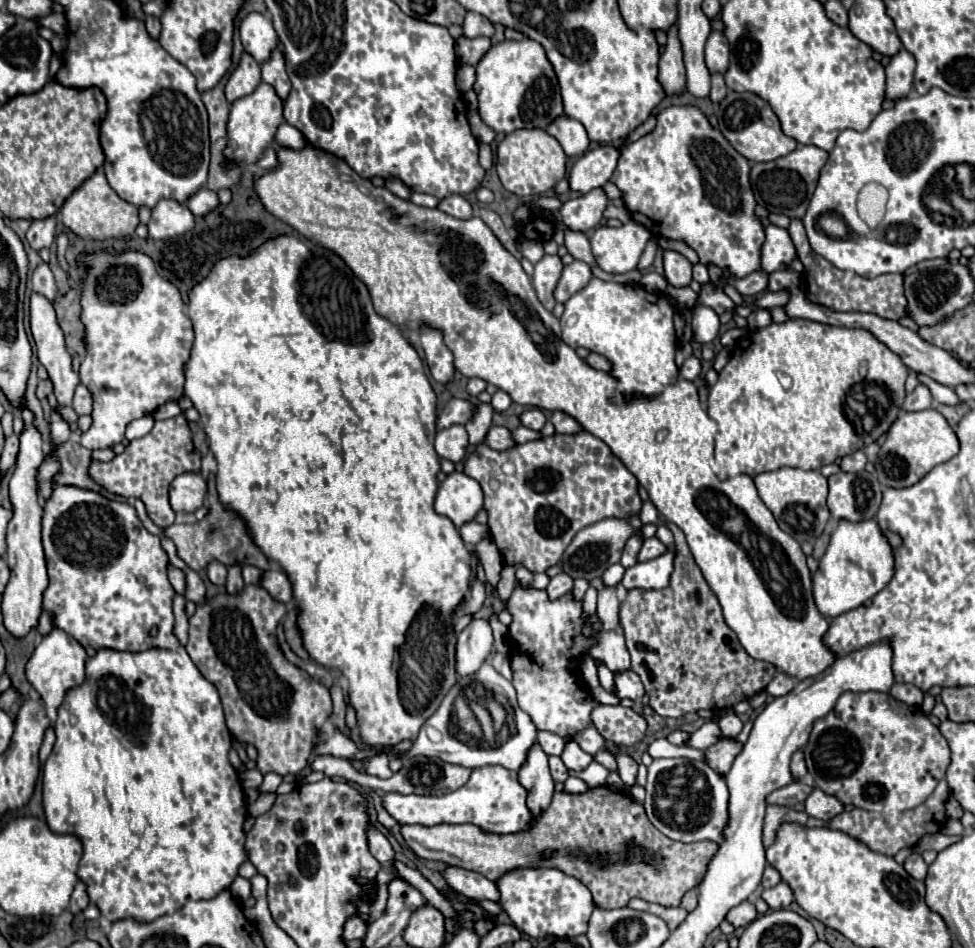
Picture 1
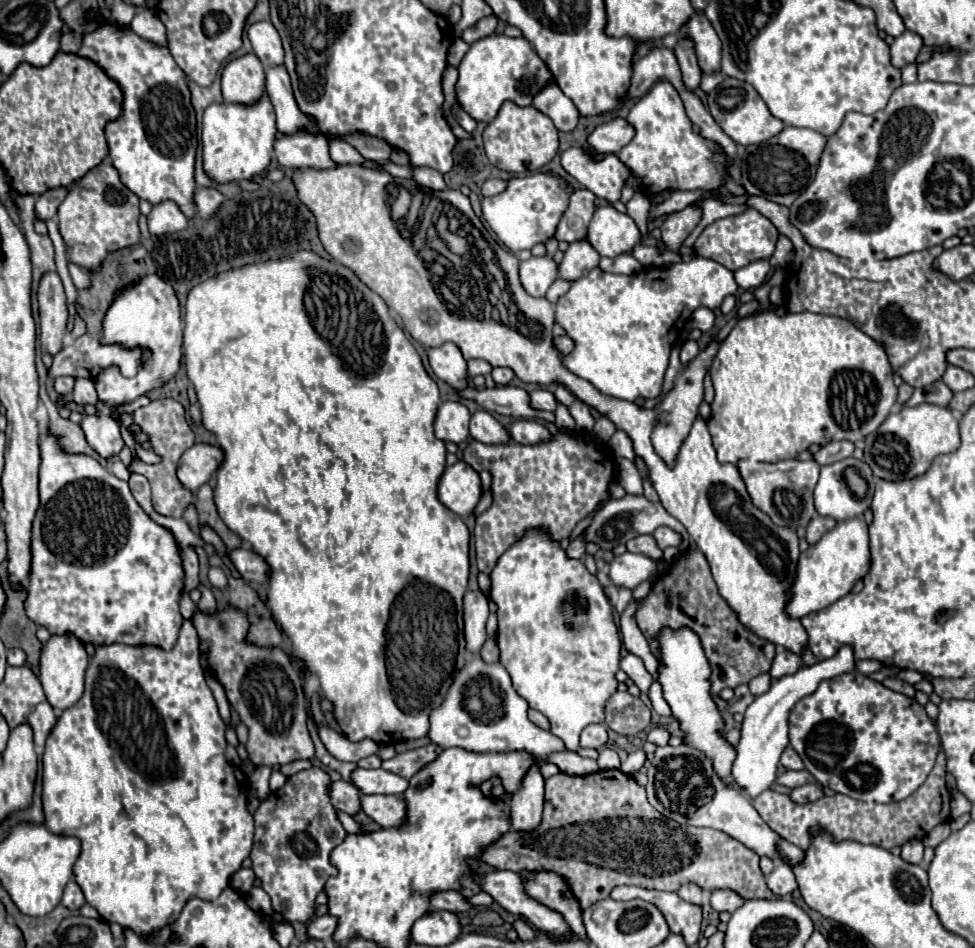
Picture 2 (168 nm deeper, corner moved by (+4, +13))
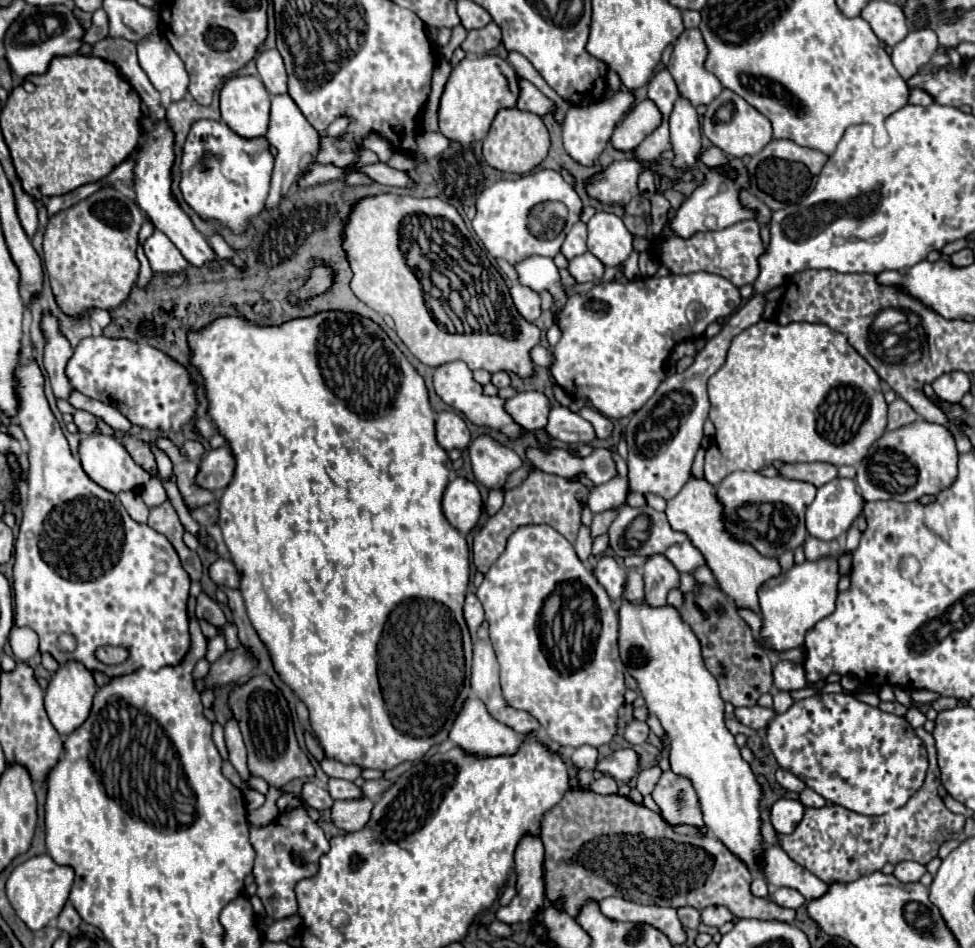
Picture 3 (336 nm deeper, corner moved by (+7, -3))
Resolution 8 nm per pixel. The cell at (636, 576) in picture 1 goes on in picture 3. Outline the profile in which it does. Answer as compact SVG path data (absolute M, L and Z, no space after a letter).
M603 556L597 562L595 568L595 576L599 580L599 584L607 590L611 600L621 600L623 592L625 592L625 584L627 584L627 570L619 564L615 564L615 560L611 556Z

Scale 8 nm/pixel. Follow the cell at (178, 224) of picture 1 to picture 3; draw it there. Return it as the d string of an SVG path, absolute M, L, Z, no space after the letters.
M155 230L145 240L143 248L145 248L145 256L149 258L153 272L177 274L183 268L187 268L187 260L181 256L179 248L161 230Z

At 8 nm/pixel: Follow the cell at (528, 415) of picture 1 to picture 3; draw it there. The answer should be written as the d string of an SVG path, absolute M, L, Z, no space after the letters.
M551 406L549 424L545 430L553 438L563 440L567 444L589 444L591 440L595 440L593 426L579 414L573 414L569 408L563 406Z

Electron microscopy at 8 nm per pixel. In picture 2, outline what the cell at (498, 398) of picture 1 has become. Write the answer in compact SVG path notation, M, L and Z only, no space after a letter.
M492 368L492 378L496 384L504 386L514 378L514 372L510 368Z

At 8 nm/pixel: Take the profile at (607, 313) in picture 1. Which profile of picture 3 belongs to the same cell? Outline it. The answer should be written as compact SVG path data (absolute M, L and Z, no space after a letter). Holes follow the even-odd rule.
M695 272L687 276L663 276L663 278L639 278L627 284L597 282L583 294L573 294L565 302L565 308L557 312L555 320L561 328L561 340L553 348L555 364L551 376L555 382L575 400L589 400L607 418L625 418L645 406L665 380L665 362L671 350L683 342L699 338L705 328L729 314L741 304L739 290L725 278L709 272ZM687 308L695 308L695 322L687 318Z

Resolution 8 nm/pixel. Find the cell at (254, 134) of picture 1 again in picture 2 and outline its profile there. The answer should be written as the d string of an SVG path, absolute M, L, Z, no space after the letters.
M264 94L256 104L210 104L202 118L202 164L206 176L216 184L250 180L260 176L272 162L276 140L276 116Z

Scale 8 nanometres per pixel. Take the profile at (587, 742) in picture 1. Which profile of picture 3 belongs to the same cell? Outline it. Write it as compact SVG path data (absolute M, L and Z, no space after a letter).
M579 746L571 752L573 764L577 764L583 770L593 770L597 764L597 748L593 746Z

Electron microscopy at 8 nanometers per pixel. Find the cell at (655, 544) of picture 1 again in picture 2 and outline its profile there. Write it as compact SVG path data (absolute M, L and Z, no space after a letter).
M658 528L654 532L654 538L662 550L668 546L680 546L682 544L682 536L678 532L674 532L672 528Z

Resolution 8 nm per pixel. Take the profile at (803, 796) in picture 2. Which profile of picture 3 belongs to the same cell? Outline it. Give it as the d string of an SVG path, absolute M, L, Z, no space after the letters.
M777 800L771 808L773 828L781 834L791 834L803 818L803 804L799 800Z

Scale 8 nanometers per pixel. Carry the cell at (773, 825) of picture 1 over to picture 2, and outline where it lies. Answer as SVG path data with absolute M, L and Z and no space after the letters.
M940 750L936 764L932 772L928 774L926 782L910 794L906 800L894 802L894 804L866 804L862 800L854 800L844 794L834 794L834 796L822 796L816 802L808 804L792 804L786 794L778 794L774 790L764 790L754 798L754 808L760 812L764 822L778 832L784 840L796 844L802 850L808 850L812 844L812 834L810 828L818 826L822 832L830 834L834 842L844 842L844 840L854 840L860 844L876 844L880 848L894 848L894 846L904 846L908 840L918 838L922 840L934 826L948 822L950 820L950 792L944 782L946 776L946 756Z

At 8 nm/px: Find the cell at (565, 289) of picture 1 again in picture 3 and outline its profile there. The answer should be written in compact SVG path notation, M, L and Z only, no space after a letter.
M585 252L569 260L569 274L575 278L577 284L599 282L603 278L603 272L605 272L605 266L591 252Z

